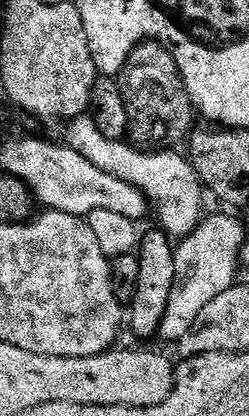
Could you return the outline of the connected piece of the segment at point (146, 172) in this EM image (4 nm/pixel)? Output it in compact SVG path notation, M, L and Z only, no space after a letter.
M83 116L73 119L66 130L65 145L72 147L84 160L92 160L96 168L104 168L116 180L124 180L144 195L147 203L158 213L157 225L172 240L187 238L202 221L204 209L202 210L202 194L204 187L189 157L182 158L173 149L169 150L139 150L137 146L129 141L108 140L108 136L100 133L96 128L93 118Z

